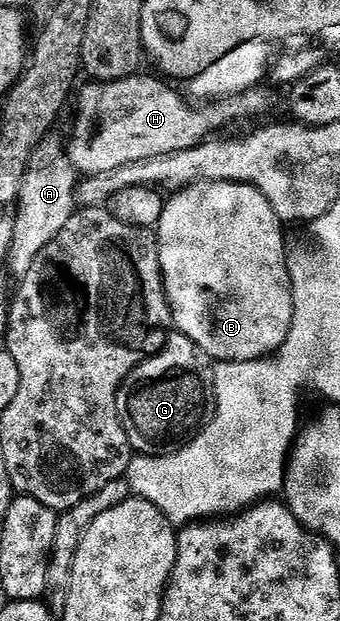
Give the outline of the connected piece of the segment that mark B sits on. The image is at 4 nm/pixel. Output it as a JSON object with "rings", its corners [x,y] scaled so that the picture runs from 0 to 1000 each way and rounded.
{"rings":[[[588,293],[579,300],[553,300],[547,306],[518,308],[488,324],[485,340],[462,357],[456,375],[497,499],[509,506],[518,530],[547,538],[618,578],[656,583],[747,583],[753,576],[788,576],[844,548],[844,535],[856,535],[862,514],[862,461],[850,456],[844,388],[838,390],[838,377],[826,369],[826,349],[809,341],[809,335],[797,335],[785,316],[774,316],[774,309],[756,301],[718,300],[709,293]]]}

